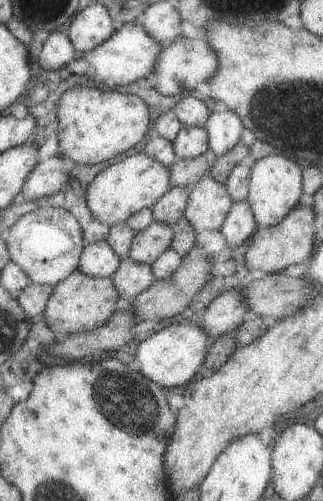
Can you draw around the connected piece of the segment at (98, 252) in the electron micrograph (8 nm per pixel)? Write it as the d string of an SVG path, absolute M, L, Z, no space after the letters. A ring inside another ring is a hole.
M99 241L83 247L76 269L87 276L110 278L120 262L119 256L111 250L106 241Z

